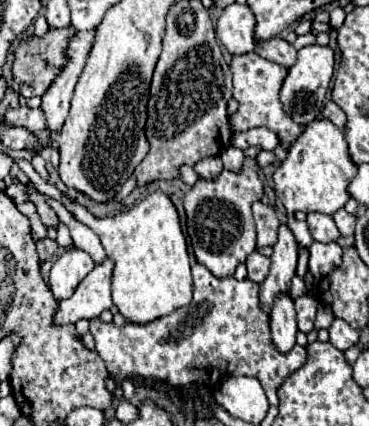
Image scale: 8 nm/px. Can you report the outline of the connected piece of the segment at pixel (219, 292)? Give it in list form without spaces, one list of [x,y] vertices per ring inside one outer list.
[[[193,261],[191,263],[193,271],[193,283],[195,283],[195,293],[193,301],[189,303],[187,309],[177,309],[171,315],[159,317],[149,323],[125,323],[123,327],[117,327],[113,321],[105,323],[99,317],[93,317],[89,321],[89,331],[95,337],[95,349],[99,357],[105,361],[107,371],[111,375],[131,379],[131,377],[153,377],[159,381],[165,381],[177,389],[187,389],[191,383],[205,383],[205,385],[217,385],[219,377],[223,375],[247,375],[259,379],[263,385],[269,405],[277,405],[277,389],[293,371],[301,369],[307,359],[307,351],[301,345],[295,345],[287,355],[281,355],[271,341],[269,333],[269,317],[259,309],[259,285],[253,283],[251,279],[237,281],[237,279],[219,279],[215,277],[205,265]]]

